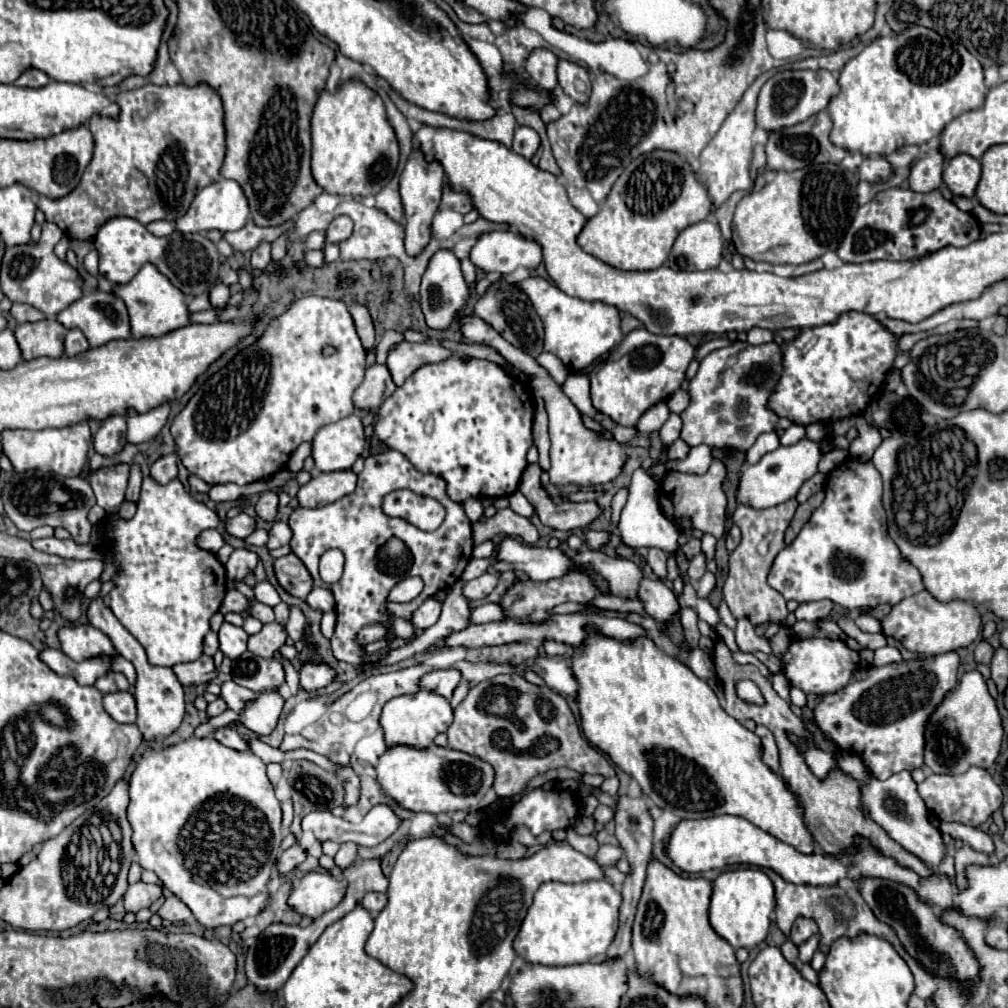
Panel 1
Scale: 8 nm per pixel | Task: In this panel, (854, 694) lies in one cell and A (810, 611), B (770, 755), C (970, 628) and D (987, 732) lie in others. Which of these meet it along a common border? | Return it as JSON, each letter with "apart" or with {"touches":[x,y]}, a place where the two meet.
{"A":"apart","B":"apart","C":{"touches":[938,654]},"D":{"touches":[929,719]}}

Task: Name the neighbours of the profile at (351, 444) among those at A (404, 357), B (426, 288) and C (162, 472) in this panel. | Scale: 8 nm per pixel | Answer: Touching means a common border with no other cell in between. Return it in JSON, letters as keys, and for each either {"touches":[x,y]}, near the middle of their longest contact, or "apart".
{"A":"apart","B":"apart","C":"apart"}

